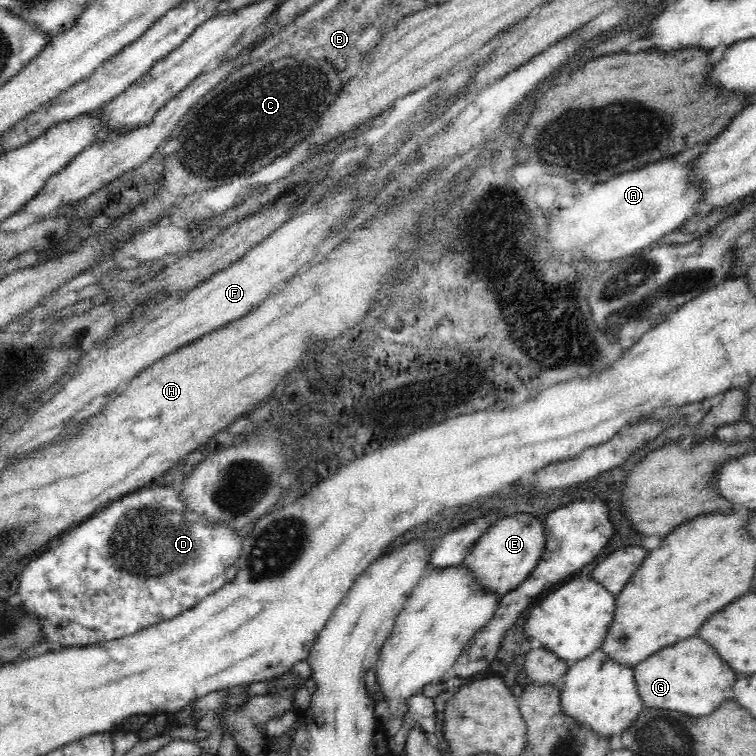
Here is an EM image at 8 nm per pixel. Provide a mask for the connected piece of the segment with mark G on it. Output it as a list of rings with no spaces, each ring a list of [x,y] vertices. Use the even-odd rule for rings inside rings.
[[[698,634],[682,639],[682,642],[652,654],[633,669],[633,678],[644,709],[676,710],[690,716],[712,714],[724,700],[732,699],[730,690],[736,683],[737,674],[726,664],[712,646]]]

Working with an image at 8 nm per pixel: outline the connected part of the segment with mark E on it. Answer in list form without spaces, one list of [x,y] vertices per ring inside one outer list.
[[[514,514],[502,517],[478,538],[463,560],[463,566],[467,566],[470,573],[474,574],[482,589],[487,588],[490,593],[501,594],[503,597],[527,578],[544,552],[545,530],[541,517]]]

